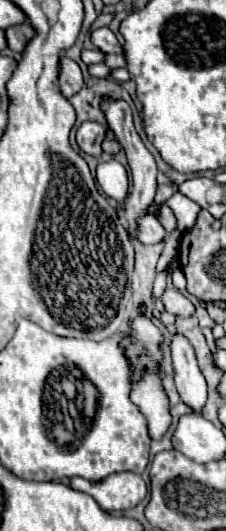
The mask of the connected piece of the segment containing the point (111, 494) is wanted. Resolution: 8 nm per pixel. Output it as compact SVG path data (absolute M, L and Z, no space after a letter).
M115 472L99 482L73 478L71 488L93 496L105 512L133 508L147 496L147 484L135 472Z

